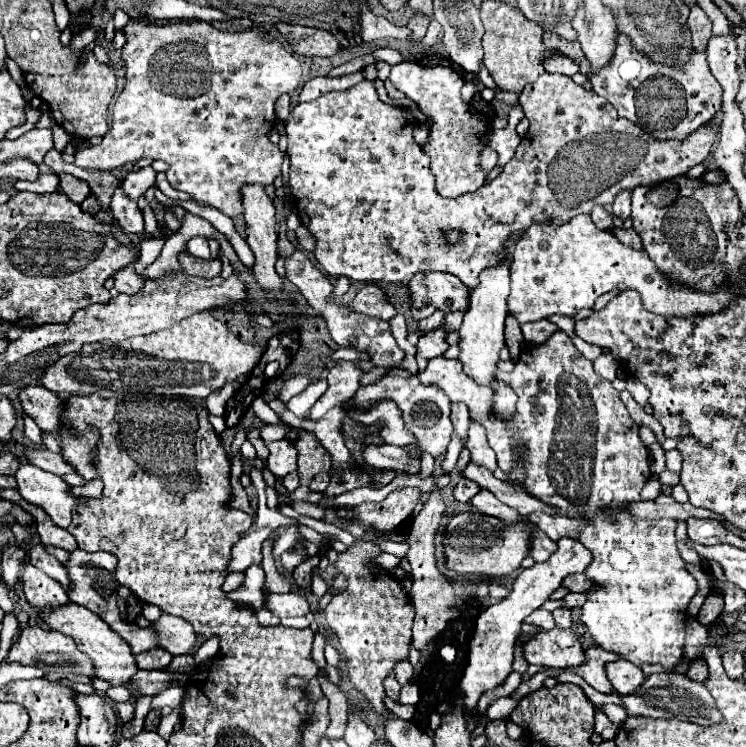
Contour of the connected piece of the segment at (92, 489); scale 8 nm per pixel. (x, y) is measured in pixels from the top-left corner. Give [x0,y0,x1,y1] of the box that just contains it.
[69,480,102,498]

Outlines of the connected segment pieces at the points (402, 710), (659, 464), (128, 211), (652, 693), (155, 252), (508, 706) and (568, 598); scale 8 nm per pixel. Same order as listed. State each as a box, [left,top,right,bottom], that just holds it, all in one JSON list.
[[384,696,416,721],[648,442,666,476],[110,180,144,232],[624,674,722,726],[140,238,164,270],[486,698,518,720],[563,593,587,608]]

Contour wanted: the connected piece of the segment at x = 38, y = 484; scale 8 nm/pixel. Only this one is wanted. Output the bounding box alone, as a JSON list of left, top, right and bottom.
[14,464,82,528]

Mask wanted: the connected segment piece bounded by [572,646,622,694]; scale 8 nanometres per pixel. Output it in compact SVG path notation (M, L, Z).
M588 648L586 650L586 664L582 668L572 668L572 672L580 674L594 690L602 692L602 694L612 694L612 684L610 680L606 678L606 664L608 662L614 662L614 660L620 660L622 656L620 654L614 654L614 652L606 652L604 648Z

